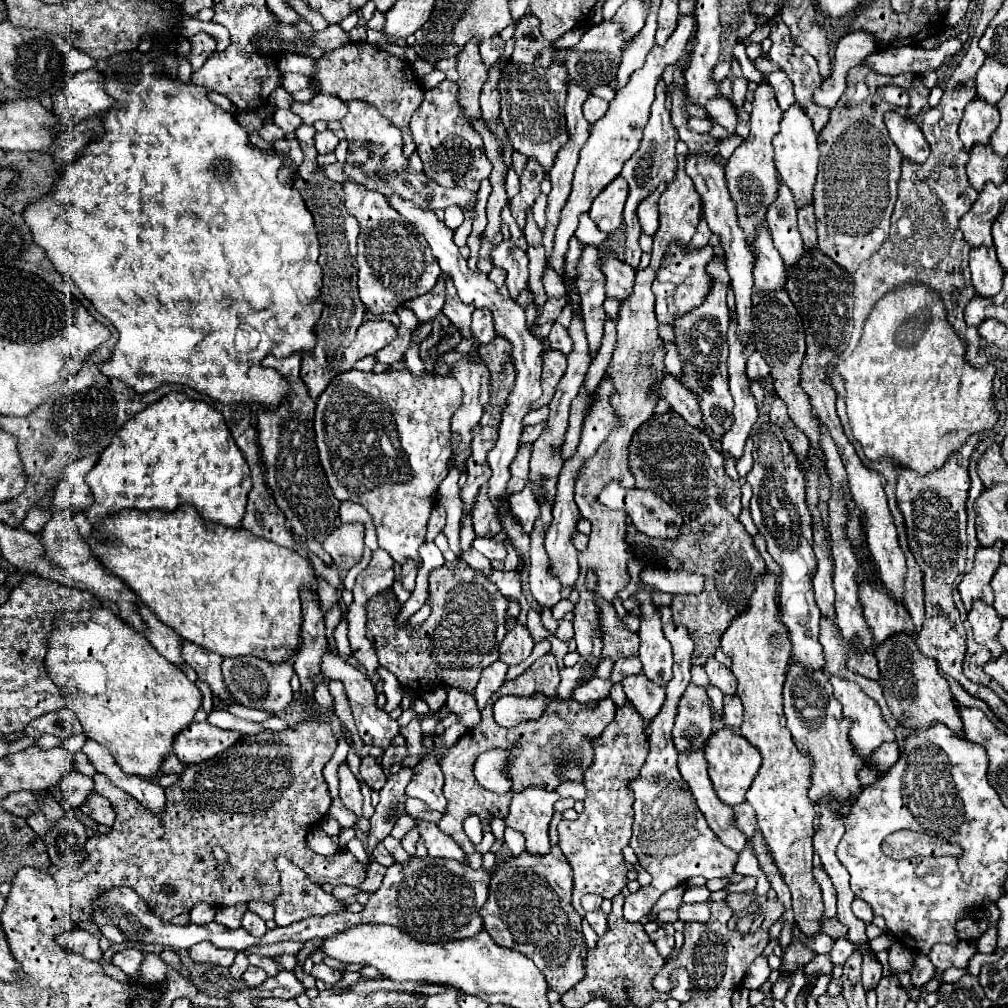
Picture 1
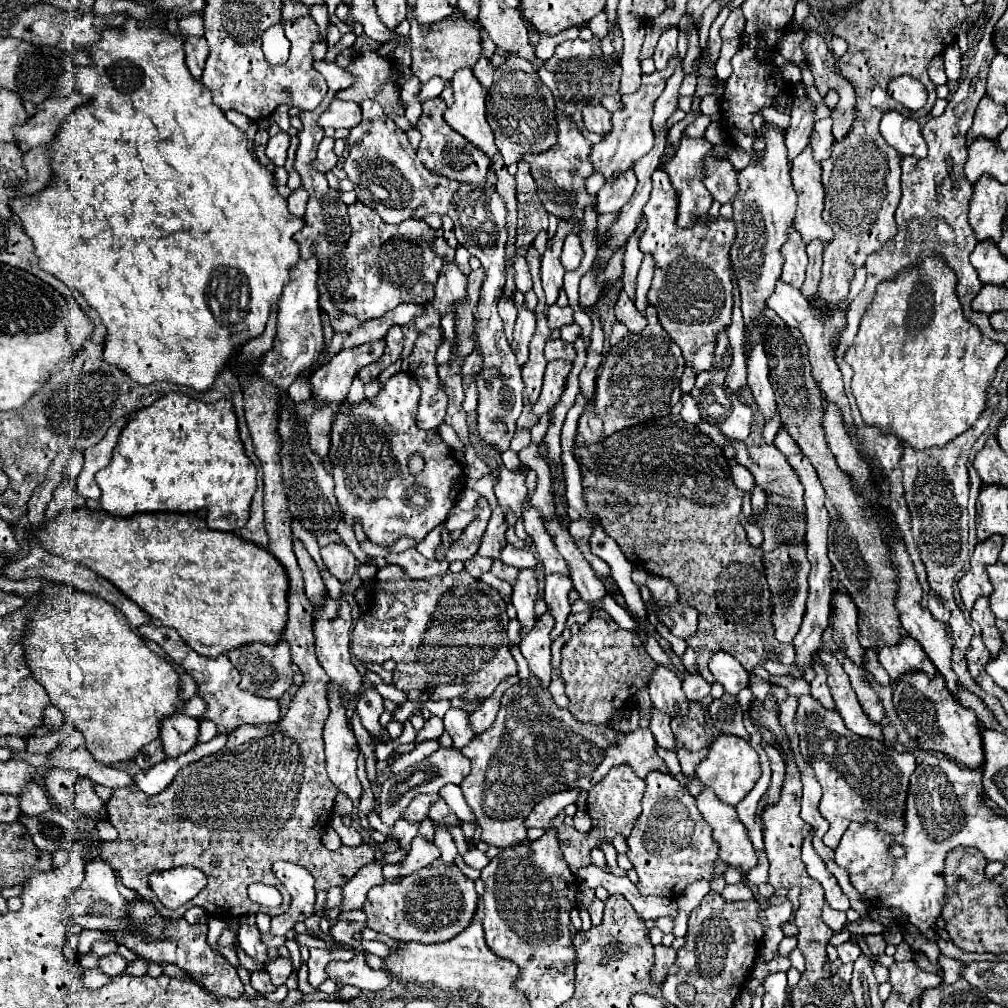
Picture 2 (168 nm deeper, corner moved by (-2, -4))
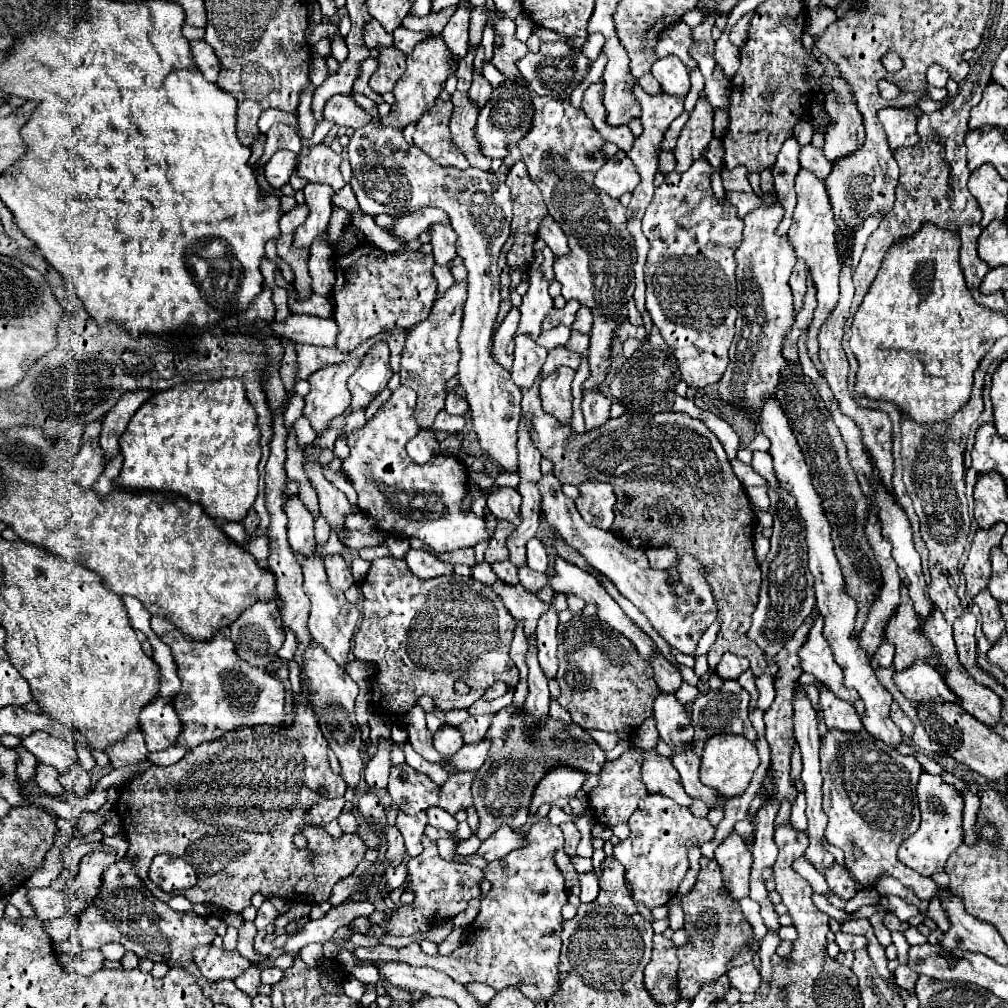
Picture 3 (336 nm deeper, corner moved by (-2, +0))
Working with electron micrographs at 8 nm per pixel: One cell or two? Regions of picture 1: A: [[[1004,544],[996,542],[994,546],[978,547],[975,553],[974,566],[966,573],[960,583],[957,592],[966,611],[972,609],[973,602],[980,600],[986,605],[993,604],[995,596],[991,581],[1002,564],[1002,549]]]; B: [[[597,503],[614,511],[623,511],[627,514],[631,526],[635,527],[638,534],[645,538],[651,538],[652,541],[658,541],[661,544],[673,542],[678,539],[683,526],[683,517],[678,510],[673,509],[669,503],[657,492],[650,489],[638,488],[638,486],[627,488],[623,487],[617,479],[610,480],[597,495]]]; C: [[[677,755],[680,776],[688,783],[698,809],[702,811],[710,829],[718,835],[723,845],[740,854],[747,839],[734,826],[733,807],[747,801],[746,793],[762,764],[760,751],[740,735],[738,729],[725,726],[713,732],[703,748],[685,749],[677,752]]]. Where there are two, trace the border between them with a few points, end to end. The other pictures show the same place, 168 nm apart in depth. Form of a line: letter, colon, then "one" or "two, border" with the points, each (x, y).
A: one
B: one
C: two, border (703, 748), (707, 763), (707, 774), (712, 783), (713, 791), (732, 808)

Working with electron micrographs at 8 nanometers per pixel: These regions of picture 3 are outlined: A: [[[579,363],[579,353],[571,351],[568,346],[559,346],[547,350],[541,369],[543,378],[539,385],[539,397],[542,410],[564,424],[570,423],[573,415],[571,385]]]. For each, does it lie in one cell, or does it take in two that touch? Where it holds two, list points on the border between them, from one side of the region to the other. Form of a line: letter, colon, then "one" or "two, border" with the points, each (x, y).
A: two, border (574, 370), (567, 365), (559, 365), (549, 374), (543, 376)

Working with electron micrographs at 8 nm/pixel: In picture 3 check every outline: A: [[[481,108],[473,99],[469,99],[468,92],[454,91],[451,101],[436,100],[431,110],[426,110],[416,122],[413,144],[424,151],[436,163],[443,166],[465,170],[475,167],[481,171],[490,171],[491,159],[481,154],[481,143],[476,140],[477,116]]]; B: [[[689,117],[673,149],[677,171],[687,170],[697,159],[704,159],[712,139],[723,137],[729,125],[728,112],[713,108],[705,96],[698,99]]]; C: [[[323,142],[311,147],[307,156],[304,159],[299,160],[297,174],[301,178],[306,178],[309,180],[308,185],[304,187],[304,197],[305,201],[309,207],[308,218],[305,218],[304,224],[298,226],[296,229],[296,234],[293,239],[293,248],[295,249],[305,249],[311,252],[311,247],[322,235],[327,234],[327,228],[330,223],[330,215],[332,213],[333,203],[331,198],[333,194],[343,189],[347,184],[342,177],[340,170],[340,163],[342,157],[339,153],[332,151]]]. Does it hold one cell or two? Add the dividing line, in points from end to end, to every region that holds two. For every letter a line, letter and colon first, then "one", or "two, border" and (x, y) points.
A: two, border (451, 101), (452, 109), (448, 120), (451, 140), (463, 152), (470, 166)
B: two, border (713, 108), (712, 123), (713, 137)
C: two, border (309, 181), (326, 182), (335, 192)

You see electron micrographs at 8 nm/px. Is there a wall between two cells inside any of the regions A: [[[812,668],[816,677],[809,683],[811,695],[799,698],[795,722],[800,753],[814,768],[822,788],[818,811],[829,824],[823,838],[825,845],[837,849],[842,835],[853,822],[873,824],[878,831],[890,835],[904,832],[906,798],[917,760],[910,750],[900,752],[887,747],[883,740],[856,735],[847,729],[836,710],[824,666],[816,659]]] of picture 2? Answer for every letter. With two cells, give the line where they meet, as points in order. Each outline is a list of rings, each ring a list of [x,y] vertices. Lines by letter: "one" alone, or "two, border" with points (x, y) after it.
A: two, border (810, 696), (822, 706), (835, 710)

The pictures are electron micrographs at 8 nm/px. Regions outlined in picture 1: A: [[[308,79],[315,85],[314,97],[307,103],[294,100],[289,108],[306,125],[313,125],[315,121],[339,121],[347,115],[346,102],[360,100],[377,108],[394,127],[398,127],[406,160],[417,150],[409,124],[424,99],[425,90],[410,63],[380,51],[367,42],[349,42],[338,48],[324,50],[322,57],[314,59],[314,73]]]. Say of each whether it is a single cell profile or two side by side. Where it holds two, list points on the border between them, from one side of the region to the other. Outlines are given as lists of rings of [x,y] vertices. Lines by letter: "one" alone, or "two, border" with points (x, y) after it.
A: two, border (315, 92), (335, 94), (345, 102)

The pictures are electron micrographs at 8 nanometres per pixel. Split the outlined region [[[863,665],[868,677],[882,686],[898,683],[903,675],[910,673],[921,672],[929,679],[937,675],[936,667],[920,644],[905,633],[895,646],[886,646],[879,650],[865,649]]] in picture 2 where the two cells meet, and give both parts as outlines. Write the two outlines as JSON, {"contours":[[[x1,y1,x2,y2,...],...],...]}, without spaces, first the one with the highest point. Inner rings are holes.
{"contours":[[[903,634,900,642,895,646,886,646,877,650,880,664,890,675,891,684,898,683,903,675,921,672,929,679,937,675,936,667,925,655,920,644]],[[865,649,865,661,863,665,865,665,865,671,870,679,876,680,882,686,892,685,890,675,880,664,877,650]]]}

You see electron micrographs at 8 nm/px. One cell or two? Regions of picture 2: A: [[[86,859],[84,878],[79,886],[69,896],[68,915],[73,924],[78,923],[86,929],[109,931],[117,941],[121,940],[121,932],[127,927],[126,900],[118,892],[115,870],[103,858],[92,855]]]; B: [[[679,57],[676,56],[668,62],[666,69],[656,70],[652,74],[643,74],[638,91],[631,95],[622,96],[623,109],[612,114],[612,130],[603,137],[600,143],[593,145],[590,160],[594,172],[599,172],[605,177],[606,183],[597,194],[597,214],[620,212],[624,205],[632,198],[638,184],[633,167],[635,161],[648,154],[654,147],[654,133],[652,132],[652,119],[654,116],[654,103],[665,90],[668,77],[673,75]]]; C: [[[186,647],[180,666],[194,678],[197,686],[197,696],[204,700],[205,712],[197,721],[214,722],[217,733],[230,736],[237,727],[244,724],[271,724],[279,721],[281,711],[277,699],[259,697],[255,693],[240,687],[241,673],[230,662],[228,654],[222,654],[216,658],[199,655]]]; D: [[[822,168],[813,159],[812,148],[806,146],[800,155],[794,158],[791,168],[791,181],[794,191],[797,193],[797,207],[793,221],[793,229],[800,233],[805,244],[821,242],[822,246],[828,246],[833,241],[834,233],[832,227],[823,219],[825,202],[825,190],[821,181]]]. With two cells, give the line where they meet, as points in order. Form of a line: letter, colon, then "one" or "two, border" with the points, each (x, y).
A: one
B: two, border (630, 168), (619, 171), (611, 181), (606, 182)
C: one
D: one

